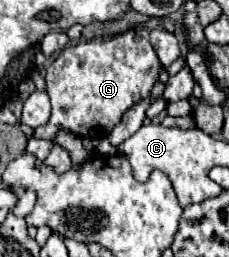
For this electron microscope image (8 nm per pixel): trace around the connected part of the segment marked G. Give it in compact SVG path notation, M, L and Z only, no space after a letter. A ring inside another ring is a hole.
M144 28L112 38L81 39L74 46L66 46L46 70L46 92L52 102L52 116L44 126L34 128L34 138L56 140L60 128L78 138L104 138L128 108L148 96L160 70L162 64Z

